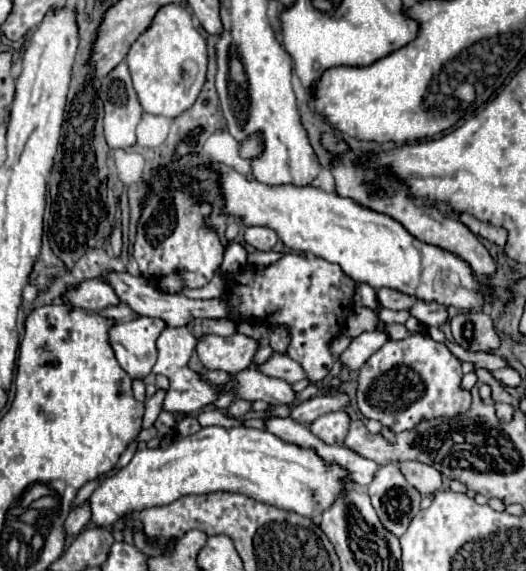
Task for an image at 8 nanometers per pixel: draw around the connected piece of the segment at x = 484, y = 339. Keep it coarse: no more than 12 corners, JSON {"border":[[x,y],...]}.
{"border":[[457,313],[451,331],[469,351],[497,351],[499,333],[489,315]]}

